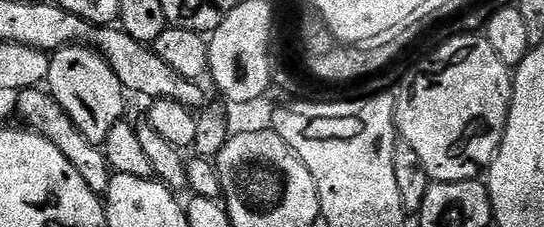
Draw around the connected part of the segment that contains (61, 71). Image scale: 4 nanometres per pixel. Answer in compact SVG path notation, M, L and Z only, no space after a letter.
M68 45L65 49L58 49L51 54L52 62L46 82L47 92L70 117L74 127L94 145L103 146L110 127L118 123L125 116L124 97L126 90L124 84L114 75L105 59L95 49L87 45Z

